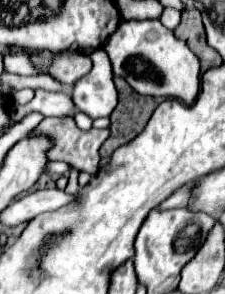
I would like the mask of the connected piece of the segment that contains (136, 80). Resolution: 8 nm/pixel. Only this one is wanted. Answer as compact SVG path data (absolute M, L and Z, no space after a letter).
M125 20L105 42L113 72L123 76L139 94L193 102L199 92L199 60L159 20Z

